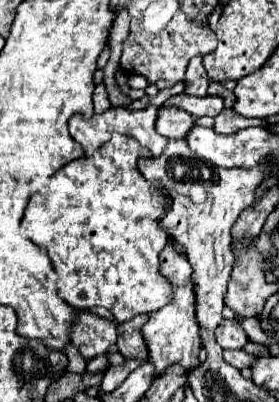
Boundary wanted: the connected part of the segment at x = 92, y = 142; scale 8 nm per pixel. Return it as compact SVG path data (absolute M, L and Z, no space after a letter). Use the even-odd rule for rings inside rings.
M148 105L146 109L142 111L132 111L132 109L124 109L124 107L110 107L108 111L104 111L102 115L92 115L92 117L84 117L80 113L76 113L72 119L70 119L70 135L82 145L84 153L90 155L94 153L98 147L102 147L106 141L110 141L112 133L122 133L122 135L128 135L128 137L134 137L140 145L148 147L154 157L158 157L162 153L162 149L166 147L168 139L158 135L156 129L154 129L154 123L156 123L156 115L158 115L158 107L154 105Z

